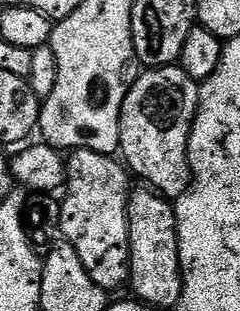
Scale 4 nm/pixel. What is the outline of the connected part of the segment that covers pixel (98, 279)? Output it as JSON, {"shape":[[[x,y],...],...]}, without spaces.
{"shape":[[[83,147],[68,156],[59,235],[79,253],[91,281],[110,293],[116,292],[116,287],[124,288],[129,281],[129,179],[124,162],[112,154]]]}

